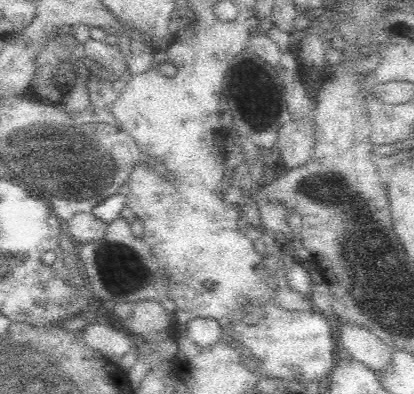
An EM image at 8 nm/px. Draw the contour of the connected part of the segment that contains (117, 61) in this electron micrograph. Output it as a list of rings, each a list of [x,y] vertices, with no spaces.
[[[90,38],[84,43],[84,58],[87,62],[96,61],[104,68],[105,81],[115,81],[126,76],[127,57],[122,54],[118,45]]]

